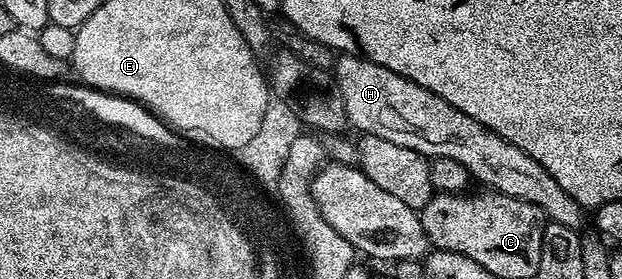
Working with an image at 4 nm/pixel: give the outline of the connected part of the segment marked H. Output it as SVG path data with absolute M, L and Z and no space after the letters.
M342 54L336 60L333 77L345 104L347 122L359 133L385 137L385 141L393 141L393 145L405 145L405 149L420 151L428 157L461 161L468 176L472 180L480 179L484 188L537 205L552 223L560 223L574 231L582 228L584 208L573 201L529 153L521 153L517 145L485 129L481 121L465 117L461 109L453 109L453 105L437 97L437 93L421 89L421 85L393 73L393 69L385 69L359 55Z

